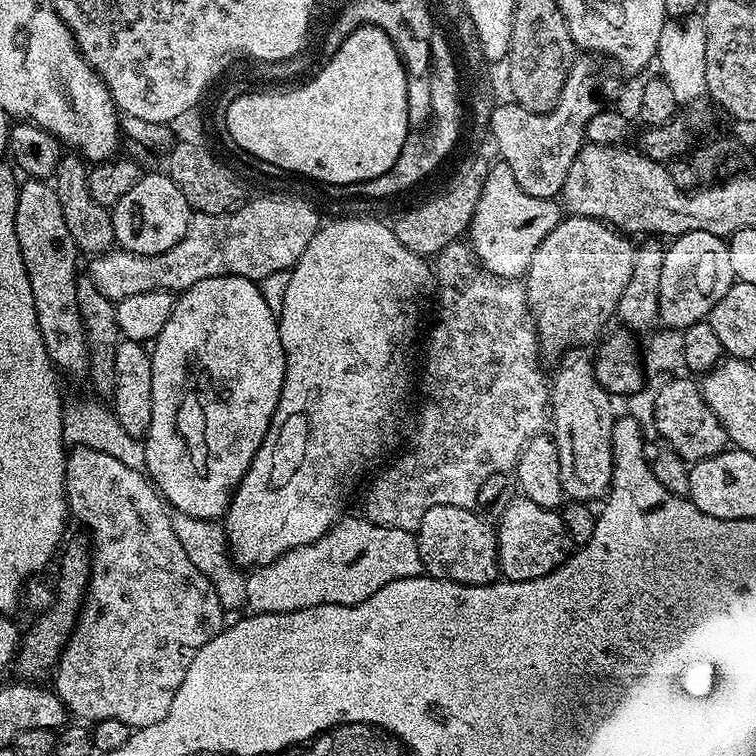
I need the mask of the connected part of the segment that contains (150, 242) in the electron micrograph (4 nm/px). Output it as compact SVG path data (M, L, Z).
M163 171L141 175L110 211L116 244L125 252L143 256L170 250L170 246L177 244L188 233L194 215L192 207L186 202L186 194L182 194L182 190L178 190L176 183Z

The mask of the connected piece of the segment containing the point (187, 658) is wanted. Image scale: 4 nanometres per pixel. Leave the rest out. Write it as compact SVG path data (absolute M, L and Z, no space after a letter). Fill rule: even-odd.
M77 444L67 449L64 457L64 498L68 501L68 510L73 517L77 516L88 527L90 537L90 555L92 558L92 573L88 578L88 591L80 606L80 615L76 618L76 626L65 644L60 661L56 664L54 673L54 691L64 707L77 721L95 722L106 718L115 718L117 722L126 722L133 730L154 726L154 722L162 722L166 714L170 714L170 702L174 702L174 694L178 686L182 686L182 678L186 678L186 670L190 662L194 662L194 654L210 638L214 638L220 629L225 627L226 609L218 602L218 594L214 594L214 586L198 570L194 570L194 562L186 558L186 550L182 550L182 542L174 534L172 519L165 501L156 490L155 484L141 471L130 470L130 466L118 462L118 458L102 456L98 450L90 450L90 446Z

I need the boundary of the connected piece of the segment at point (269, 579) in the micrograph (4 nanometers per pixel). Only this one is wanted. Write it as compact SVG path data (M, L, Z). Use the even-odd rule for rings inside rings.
M359 515L347 516L337 520L329 532L322 534L322 538L306 546L298 546L269 564L263 564L261 568L251 569L244 578L247 611L252 614L293 612L323 604L357 604L370 598L370 594L382 590L386 582L419 576L424 572L424 563L420 561L416 537L409 529L387 528L371 524L369 520Z

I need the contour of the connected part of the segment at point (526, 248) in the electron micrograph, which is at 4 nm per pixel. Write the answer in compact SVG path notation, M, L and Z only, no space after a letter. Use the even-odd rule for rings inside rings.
M497 159L485 175L469 218L469 249L476 262L493 276L521 277L528 269L532 252L561 218L562 208L555 199L540 199L520 190L510 166Z

